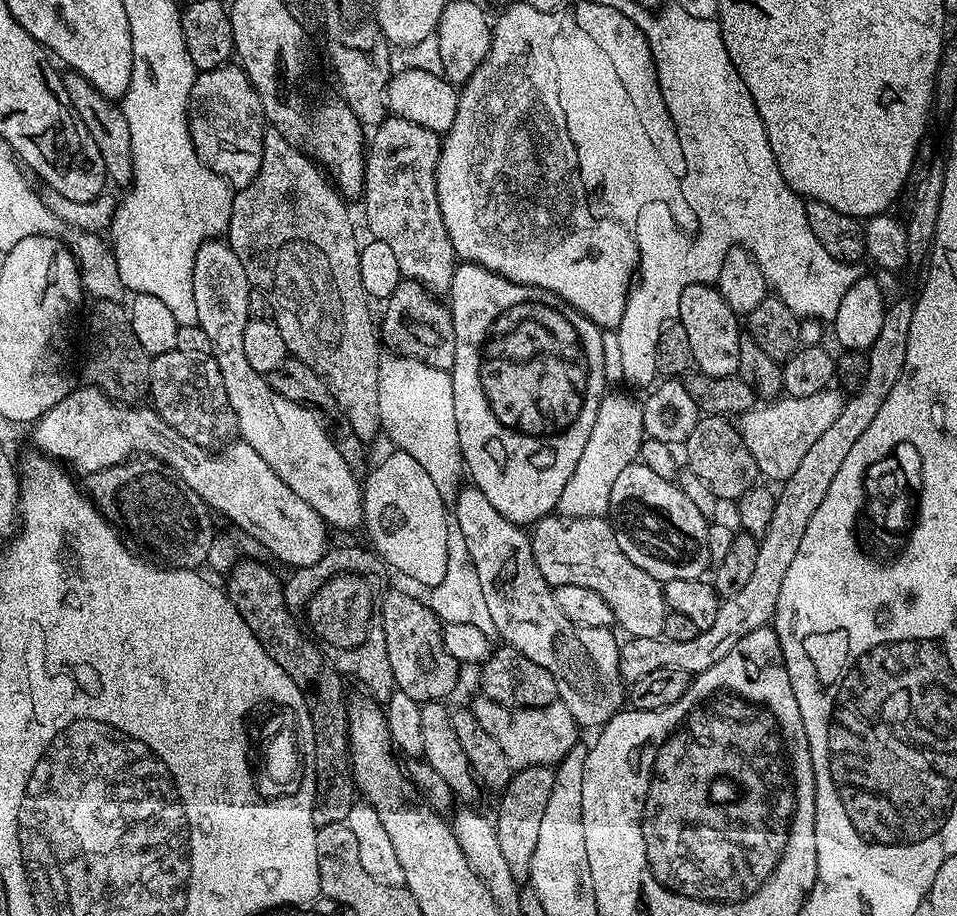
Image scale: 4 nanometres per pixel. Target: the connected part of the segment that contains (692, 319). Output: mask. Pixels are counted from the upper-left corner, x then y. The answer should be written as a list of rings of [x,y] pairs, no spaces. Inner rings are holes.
[[[691,284],[682,290],[682,298],[678,302],[678,323],[686,330],[690,337],[690,350],[694,350],[696,368],[705,372],[710,378],[726,378],[740,372],[738,366],[738,350],[742,335],[742,324],[738,321],[738,313],[726,306],[726,298],[722,298],[720,291],[711,284]]]

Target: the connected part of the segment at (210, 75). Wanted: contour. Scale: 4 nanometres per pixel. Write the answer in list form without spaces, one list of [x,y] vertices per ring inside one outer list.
[[[229,62],[197,75],[188,99],[190,138],[198,158],[233,189],[245,188],[254,182],[262,166],[265,127],[262,102],[258,102],[258,94],[239,63]]]

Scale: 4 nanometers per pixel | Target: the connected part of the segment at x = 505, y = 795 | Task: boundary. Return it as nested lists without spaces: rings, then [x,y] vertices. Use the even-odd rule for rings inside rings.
[[[547,764],[521,768],[513,771],[512,781],[499,793],[500,805],[494,815],[498,846],[517,882],[527,881],[530,858],[538,842],[538,829],[542,826],[542,814],[546,814],[546,802],[550,802],[550,790],[554,790],[555,777],[555,771]]]

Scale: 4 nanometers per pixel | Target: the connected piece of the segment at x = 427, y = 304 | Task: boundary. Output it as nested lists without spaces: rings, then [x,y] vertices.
[[[401,279],[398,290],[390,294],[383,305],[384,321],[379,321],[378,335],[385,349],[398,356],[413,356],[426,366],[447,369],[450,364],[450,337],[452,336],[452,313],[447,307],[440,305],[441,301],[425,290],[421,284],[413,280]]]

